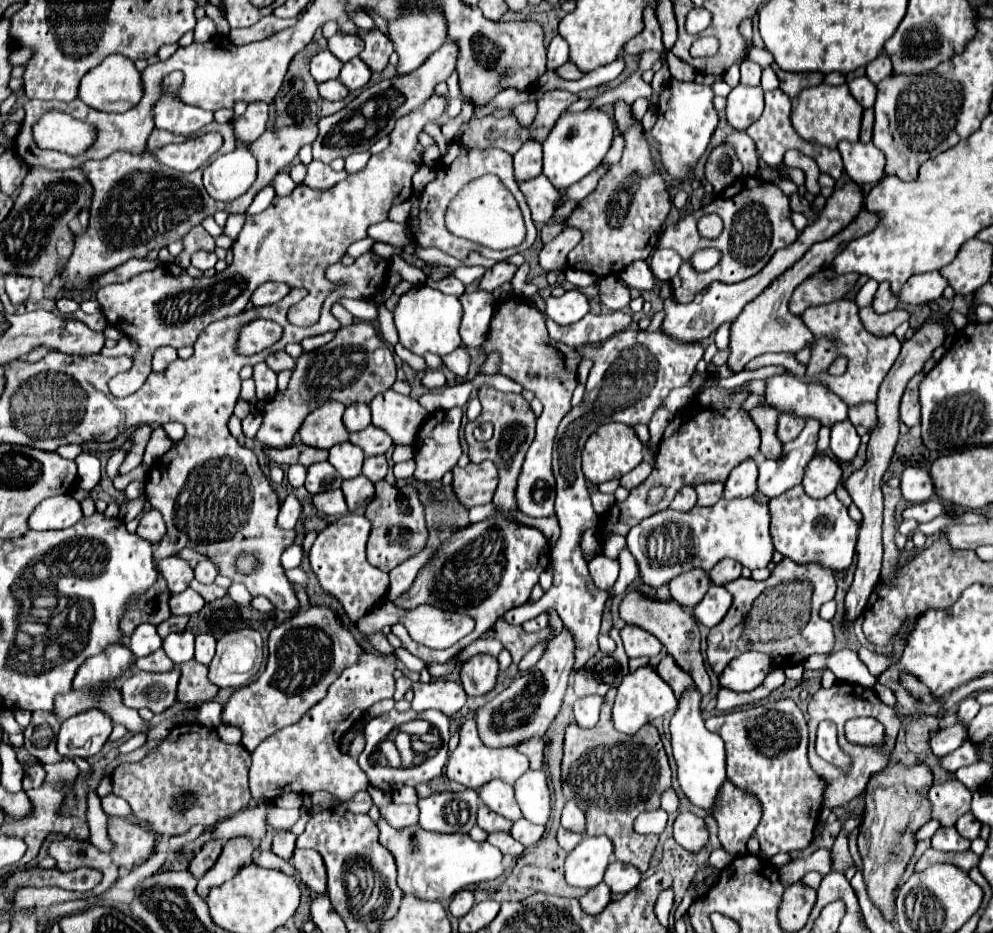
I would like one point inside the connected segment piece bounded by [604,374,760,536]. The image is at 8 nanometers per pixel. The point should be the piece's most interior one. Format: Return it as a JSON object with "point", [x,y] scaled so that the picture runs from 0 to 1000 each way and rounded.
{"point":[726,466]}

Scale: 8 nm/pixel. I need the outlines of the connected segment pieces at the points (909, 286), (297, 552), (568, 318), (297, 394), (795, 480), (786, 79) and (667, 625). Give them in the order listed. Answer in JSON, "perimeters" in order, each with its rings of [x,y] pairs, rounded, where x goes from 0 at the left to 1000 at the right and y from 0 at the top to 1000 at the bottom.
{"perimeters":[[[[933,292],[914,298],[906,311],[906,324],[916,328],[928,328],[945,322],[955,302],[945,292]]],[[[298,581],[298,583],[294,583],[292,587],[288,587],[288,592],[284,594],[284,607],[286,607],[288,611],[300,609],[300,607],[304,605],[304,596],[306,596],[304,585]]],[[[576,311],[566,315],[564,319],[550,319],[550,337],[560,345],[560,347],[578,347],[584,341],[592,337],[592,319],[584,311]]],[[[356,345],[348,352],[342,352],[334,367],[328,371],[306,377],[300,384],[298,394],[286,424],[278,424],[268,433],[266,452],[260,461],[260,472],[266,478],[290,478],[300,463],[304,450],[324,431],[340,429],[346,435],[356,431],[373,431],[379,420],[391,418],[399,407],[399,388],[391,369],[383,362],[379,352],[373,345]]],[[[814,448],[812,459],[806,463],[806,467],[790,476],[790,484],[785,493],[769,493],[765,497],[763,527],[767,532],[779,536],[808,517],[810,504],[822,487],[824,461],[826,461],[826,452]]],[[[777,69],[777,75],[781,77],[783,86],[785,86],[785,96],[792,99],[796,105],[804,103],[806,96],[814,94],[814,92],[824,92],[830,84],[826,79],[798,79],[798,77],[785,77],[785,73],[781,73],[781,69]]],[[[634,635],[626,647],[624,647],[624,660],[630,669],[638,669],[638,671],[645,671],[649,675],[653,675],[655,680],[659,680],[673,697],[673,701],[679,703],[681,712],[693,720],[703,737],[705,744],[713,744],[717,733],[715,733],[715,727],[711,722],[711,716],[709,716],[709,705],[705,701],[705,675],[703,675],[703,669],[701,665],[697,662],[697,658],[689,656],[681,645],[657,645],[657,643],[651,643],[647,637],[642,635]]]]}

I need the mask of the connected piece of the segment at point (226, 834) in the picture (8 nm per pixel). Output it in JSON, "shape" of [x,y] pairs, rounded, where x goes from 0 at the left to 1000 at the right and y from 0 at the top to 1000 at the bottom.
{"shape":[[[264,860],[256,866],[246,866],[244,870],[240,870],[238,875],[232,875],[224,881],[220,881],[216,887],[209,887],[201,898],[197,898],[194,902],[187,906],[184,911],[186,914],[192,914],[196,909],[201,909],[209,900],[234,900],[234,898],[252,898],[254,902],[260,902],[266,894],[268,894],[268,879],[266,879],[266,866],[270,862]]]}

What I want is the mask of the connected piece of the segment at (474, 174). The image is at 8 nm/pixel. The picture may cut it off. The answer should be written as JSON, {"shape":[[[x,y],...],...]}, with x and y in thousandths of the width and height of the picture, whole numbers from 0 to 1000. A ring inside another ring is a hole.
{"shape":[[[455,150],[455,152],[453,152],[451,163],[443,169],[443,174],[441,174],[441,178],[439,178],[439,191],[437,191],[435,195],[431,195],[429,202],[423,206],[423,229],[421,229],[421,234],[423,234],[421,249],[415,251],[417,257],[419,257],[419,262],[423,262],[425,266],[435,266],[435,264],[437,264],[437,266],[441,266],[441,268],[445,268],[445,270],[461,277],[461,279],[469,279],[473,270],[481,270],[481,272],[485,272],[487,277],[510,279],[510,277],[516,274],[516,272],[522,272],[522,270],[532,268],[532,266],[538,262],[540,253],[542,253],[542,247],[540,247],[540,242],[538,242],[538,238],[536,238],[536,234],[534,234],[532,219],[528,217],[528,210],[526,210],[526,206],[524,206],[524,202],[522,202],[522,197],[518,195],[518,189],[516,189],[516,167],[510,165],[508,161],[502,161],[502,159],[473,159],[473,156],[463,154],[463,150]],[[487,186],[499,186],[499,189],[506,193],[506,197],[516,206],[516,210],[520,212],[520,217],[522,217],[522,221],[524,221],[524,225],[526,225],[528,240],[530,240],[530,247],[532,247],[532,249],[530,249],[530,257],[524,262],[524,268],[497,270],[497,268],[491,268],[491,266],[487,266],[487,264],[475,262],[475,259],[471,259],[471,257],[467,257],[467,255],[463,255],[463,253],[457,253],[457,251],[451,249],[451,244],[449,244],[449,225],[451,225],[453,217],[459,212],[459,208],[461,208],[469,197],[473,197],[475,193],[479,193],[479,191],[483,191],[483,189],[487,189]]]}

